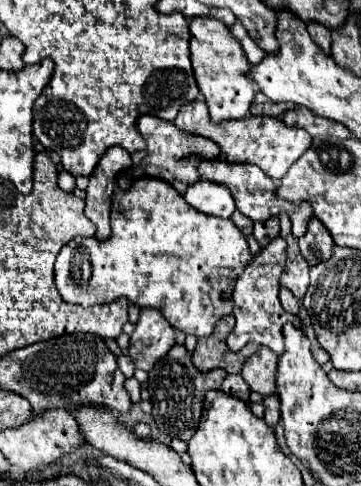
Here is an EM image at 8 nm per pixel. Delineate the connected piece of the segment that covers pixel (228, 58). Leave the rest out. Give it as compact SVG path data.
M191 18L189 32L191 32L191 40L189 40L191 64L193 64L197 86L209 106L211 122L245 118L249 114L251 102L255 100L257 88L251 82L251 78L247 78L249 62L239 40L233 38L233 34L223 22L215 22L213 18Z

